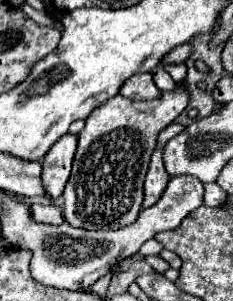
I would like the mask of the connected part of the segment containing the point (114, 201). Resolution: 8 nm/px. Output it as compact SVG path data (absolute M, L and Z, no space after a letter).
M178 83L176 89L162 91L162 95L158 99L132 101L122 95L116 95L90 113L84 129L78 133L78 151L74 155L72 175L70 175L64 195L62 195L64 197L64 219L72 227L120 229L120 227L132 225L138 219L138 213L142 209L142 197L144 197L142 185L144 185L144 177L148 171L150 155L156 149L158 133L166 125L170 125L188 107L188 101L190 101L190 91L188 91L186 83Z

